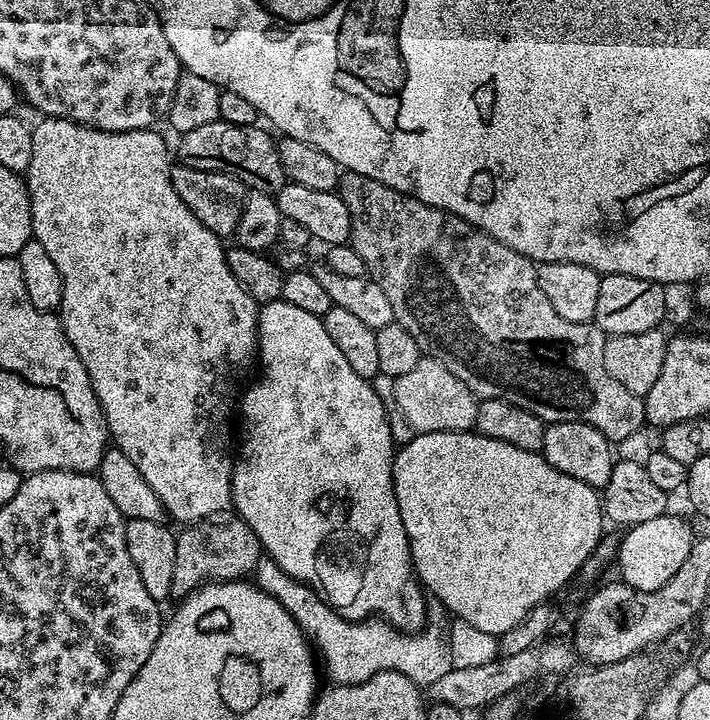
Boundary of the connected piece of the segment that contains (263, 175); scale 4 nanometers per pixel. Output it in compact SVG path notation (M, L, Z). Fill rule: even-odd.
M221 119L208 122L179 137L179 159L194 170L230 174L241 180L251 191L275 194L286 182L284 166L276 149L277 141L272 140L273 133L267 127L260 127L256 124L234 126Z

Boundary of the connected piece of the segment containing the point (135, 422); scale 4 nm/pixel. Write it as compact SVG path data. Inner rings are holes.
M49 116L49 117L47 117L47 118L44 118L44 119L41 119L41 120L40 120L40 121L39 121L39 122L40 122L40 123L41 123L41 124L40 124L40 125L38 125L38 126L37 126L37 125L35 125L35 127L33 127L33 128L32 128L32 153L31 153L31 154L30 154L30 166L29 166L29 167L28 167L28 170L27 170L27 173L26 173L26 183L27 183L27 186L28 186L28 197L29 197L29 198L30 198L30 210L31 210L31 211L32 211L32 235L33 235L33 237L34 237L34 238L35 238L35 239L36 239L36 240L37 240L37 241L38 241L38 242L42 242L42 246L43 246L43 248L44 248L44 249L46 249L46 251L48 251L48 252L49 252L49 254L50 254L50 259L52 259L52 261L53 261L53 262L54 262L54 266L58 266L58 274L62 274L62 302L61 302L61 303L60 303L60 307L59 307L59 309L58 309L58 315L59 315L59 317L60 317L60 325L61 325L61 326L62 326L62 327L64 327L64 333L65 333L65 334L66 334L66 338L67 338L67 339L68 339L68 341L69 341L69 342L70 342L70 346L74 346L74 350L75 350L75 351L76 351L76 353L77 353L77 354L78 354L78 358L82 358L82 366L86 366L86 374L90 374L90 382L91 382L91 383L92 383L92 385L93 385L93 386L94 386L94 394L95 394L95 395L96 395L96 397L97 397L97 398L98 398L98 402L99 402L99 403L100 403L100 405L101 405L101 406L102 406L102 410L103 410L103 411L104 411L104 417L105 417L105 418L106 418L106 422L107 422L107 423L108 423L108 434L109 434L109 437L110 437L110 440L111 440L111 443L112 443L112 444L113 444L113 445L115 445L115 447L117 447L117 448L120 448L120 449L121 449L121 450L122 450L122 454L126 454L126 458L130 458L130 462L134 462L134 466L138 466L138 470L139 470L139 471L140 471L140 472L141 472L141 474L142 474L142 478L146 478L146 482L150 482L150 487L151 487L151 488L153 488L153 489L154 489L154 494L158 494L158 498L162 498L162 504L163 504L163 506L164 506L164 510L165 510L165 513L167 513L167 515L168 515L168 516L169 516L169 517L171 517L171 519L172 519L172 516L173 516L173 518L174 518L174 519L176 519L176 520L181 520L181 521L180 521L180 522L179 522L179 523L180 523L180 524L181 524L181 525L184 525L184 526L187 526L187 525L189 525L189 524L195 524L195 523L197 523L197 522L204 522L204 521L207 521L207 520L208 520L208 519L209 519L209 518L216 518L216 517L219 517L219 516L220 516L220 515L221 515L221 514L224 514L224 513L227 513L227 512L224 512L224 511L226 511L226 510L227 510L227 511L229 511L229 508L230 508L230 505L231 505L231 503L232 503L232 466L233 466L233 463L234 463L234 440L233 440L233 444L232 444L232 416L233 416L233 420L234 420L234 413L235 413L235 412L236 412L236 411L237 411L237 408L238 408L238 393L239 393L239 392L240 392L240 391L241 391L241 388L242 388L242 383L241 383L241 384L240 384L240 379L242 379L242 378L243 378L243 376L244 376L244 375L246 375L246 374L247 374L247 372L248 372L248 371L250 371L250 370L251 370L251 368L252 368L252 364L253 364L253 368L254 368L254 361L255 361L255 360L256 360L256 359L257 359L257 356L258 356L258 337L257 337L257 335L256 335L256 323L257 323L257 322L258 322L258 318L259 318L259 317L260 317L260 308L259 308L259 307L258 307L258 305L257 305L257 303L256 303L256 299L254 299L254 298L253 298L253 297L252 297L252 295L250 295L250 294L249 294L249 293L248 293L248 292L247 292L247 290L246 290L246 289L245 289L245 288L243 288L243 287L242 287L242 286L241 286L241 284L240 284L240 283L239 283L239 282L238 282L238 278L234 278L234 274L233 274L233 273L232 273L232 271L231 271L231 270L230 270L230 266L229 266L229 265L228 265L228 253L227 253L227 251L226 251L226 244L225 244L225 241L224 241L224 240L223 240L223 239L221 239L221 237L219 237L219 236L215 236L215 234L213 234L213 233L212 233L212 231L210 231L210 230L209 230L209 228L207 228L207 227L206 227L206 226L202 226L202 222L198 222L198 218L194 218L194 214L193 214L193 213L192 213L192 211L190 211L190 210L189 210L189 208L188 208L188 207L187 207L187 206L186 206L186 202L182 202L182 198L181 198L181 197L180 197L180 195L178 195L178 193L176 193L176 191L175 191L175 190L174 190L174 182L173 182L173 181L172 181L172 170L173 170L173 167L174 167L174 164L173 164L173 161L171 161L171 162L170 162L170 161L168 161L168 144L167 144L167 142L166 142L166 141L164 141L164 140L163 140L163 138L162 138L162 137L160 137L160 136L159 136L159 134L158 134L158 133L156 133L156 130L153 130L153 129L152 129L152 128L143 128L143 129L142 129L142 130L130 130L130 131L129 131L129 132L107 132L107 131L106 131L106 130L98 130L98 129L97 129L97 128L91 128L91 127L90 127L90 126L86 126L86 125L85 125L85 124L79 124L79 123L78 123L78 122L74 122L74 121L73 121L73 120L63 120L63 119L62 119L62 118L58 118L58 117L57 117L57 116Z

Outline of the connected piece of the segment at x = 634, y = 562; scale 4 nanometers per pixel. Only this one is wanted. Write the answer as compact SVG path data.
M671 514L659 516L650 522L633 524L625 532L628 533L624 540L622 536L618 544L619 579L628 587L637 588L639 592L653 592L666 586L682 562L686 562L694 539L691 526L682 517Z

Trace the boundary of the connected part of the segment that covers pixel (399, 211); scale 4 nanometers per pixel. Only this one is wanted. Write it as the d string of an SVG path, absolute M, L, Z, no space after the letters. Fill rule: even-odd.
M345 171L341 175L338 195L342 198L342 202L346 202L346 210L350 210L352 248L358 250L358 255L362 257L365 273L371 276L374 282L378 282L378 286L382 286L386 298L390 301L390 306L394 306L395 323L410 330L410 338L414 338L414 342L418 342L421 353L428 358L438 357L446 366L446 370L450 370L462 382L466 382L466 386L475 396L478 398L496 397L510 402L514 406L522 406L522 410L530 410L530 414L534 414L539 420L548 424L558 422L589 424L594 426L594 430L598 430L609 442L627 438L629 434L639 432L645 427L643 399L630 394L630 390L626 390L626 386L614 382L614 378L610 378L610 374L606 374L606 362L602 362L605 332L601 328L597 328L595 323L566 322L566 318L554 314L554 306L550 306L546 294L542 294L542 290L538 287L536 264L533 260L518 254L518 250L510 250L510 246L498 242L490 234L486 234L470 222L466 222L446 210L430 206L418 198L407 196L404 192L394 190L374 178L366 178L357 172Z

